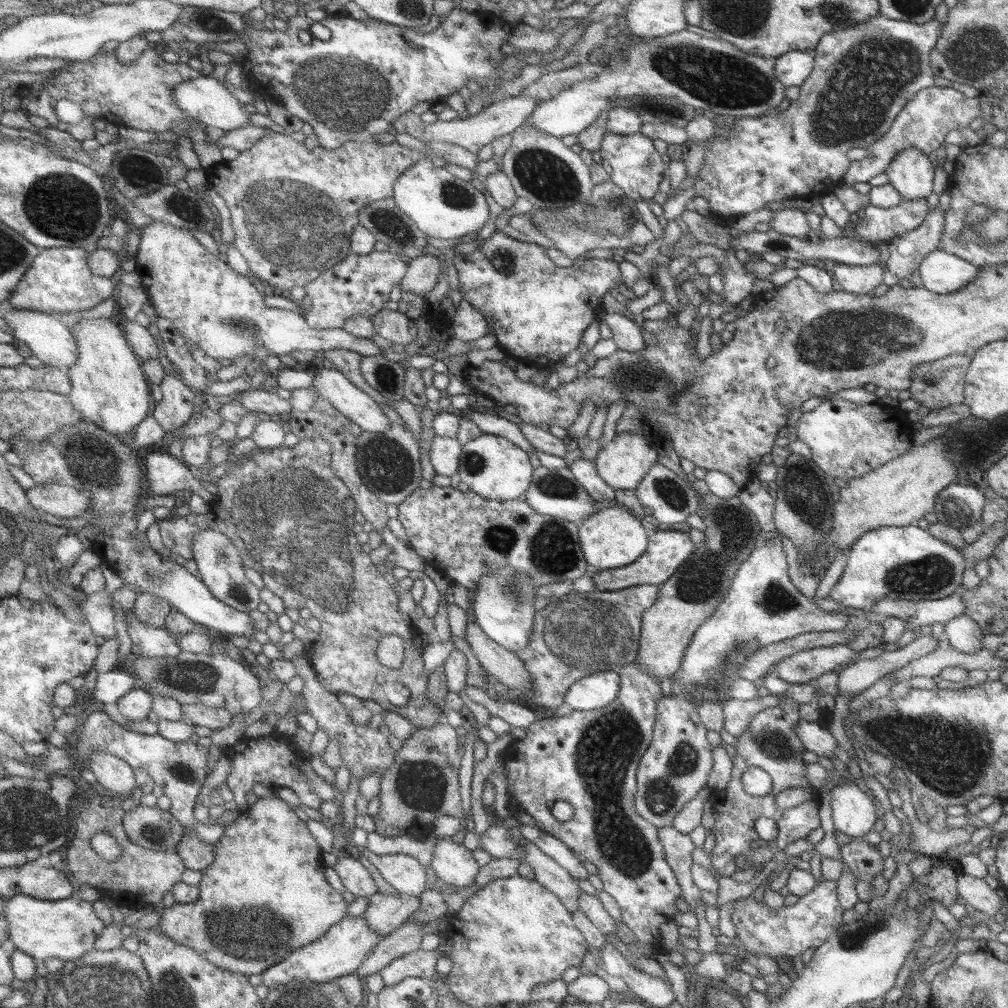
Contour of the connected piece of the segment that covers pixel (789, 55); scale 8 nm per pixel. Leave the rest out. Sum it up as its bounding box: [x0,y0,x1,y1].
[772,50,813,88]

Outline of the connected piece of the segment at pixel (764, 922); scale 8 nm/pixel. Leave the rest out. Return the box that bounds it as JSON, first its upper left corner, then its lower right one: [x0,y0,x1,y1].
[732,880,843,960]

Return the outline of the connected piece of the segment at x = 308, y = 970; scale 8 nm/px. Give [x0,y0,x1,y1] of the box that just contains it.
[263,914,381,990]

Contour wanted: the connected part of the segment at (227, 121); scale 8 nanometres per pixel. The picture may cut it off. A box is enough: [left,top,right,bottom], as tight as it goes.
[174,76,252,133]

